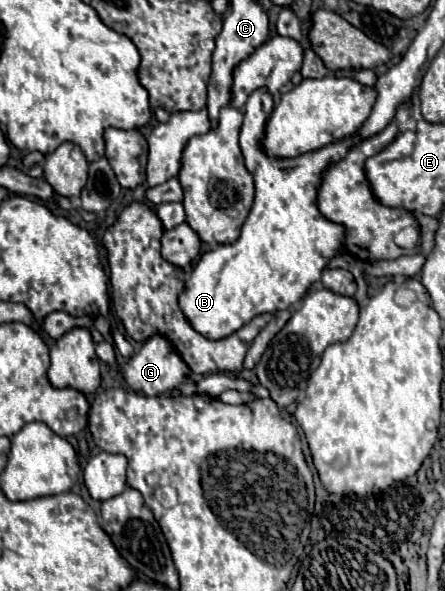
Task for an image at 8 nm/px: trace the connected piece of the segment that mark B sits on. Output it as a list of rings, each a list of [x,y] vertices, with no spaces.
[[[259,89],[245,103],[241,125],[241,151],[245,167],[255,181],[255,201],[243,223],[243,235],[229,245],[203,253],[179,295],[179,307],[191,327],[207,339],[225,339],[259,313],[275,313],[301,301],[331,257],[343,251],[343,227],[327,221],[317,209],[317,187],[327,161],[347,155],[357,137],[331,143],[295,159],[275,159],[259,151],[265,121],[273,111],[273,97]]]

